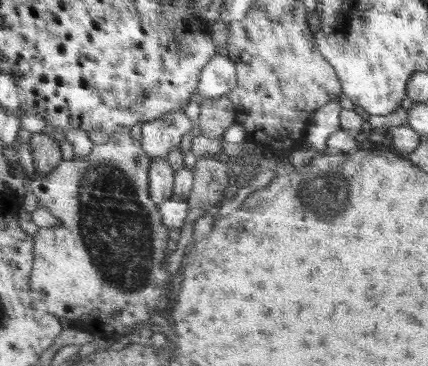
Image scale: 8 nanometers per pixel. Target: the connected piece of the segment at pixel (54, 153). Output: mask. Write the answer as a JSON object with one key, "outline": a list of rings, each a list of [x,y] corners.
{"outline":[[[32,133],[29,147],[37,174],[51,172],[63,159],[60,142],[44,133]]]}

